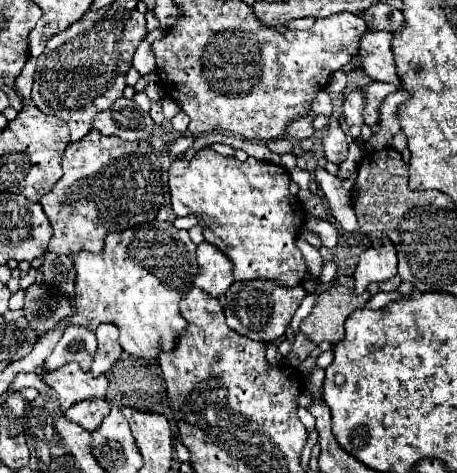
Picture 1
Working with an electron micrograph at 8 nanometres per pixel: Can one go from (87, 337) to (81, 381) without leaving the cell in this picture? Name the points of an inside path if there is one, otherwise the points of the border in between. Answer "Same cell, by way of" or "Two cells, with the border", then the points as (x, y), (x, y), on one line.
Two cells, with the border (44, 365), (48, 370), (55, 370), (68, 362), (77, 362), (82, 370), (91, 371)

